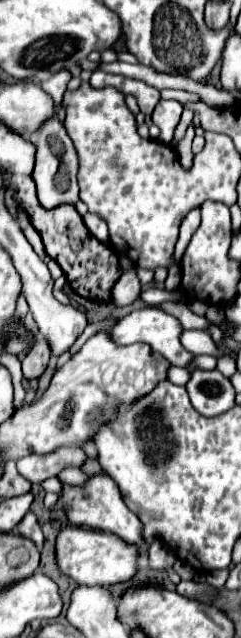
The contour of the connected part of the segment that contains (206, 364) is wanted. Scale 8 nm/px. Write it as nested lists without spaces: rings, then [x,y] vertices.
[[[197,355],[195,357],[195,363],[191,363],[191,371],[193,371],[193,367],[195,369],[215,369],[215,365],[217,365],[217,359],[215,357],[211,357],[211,355]]]

